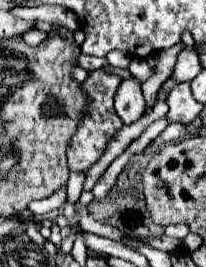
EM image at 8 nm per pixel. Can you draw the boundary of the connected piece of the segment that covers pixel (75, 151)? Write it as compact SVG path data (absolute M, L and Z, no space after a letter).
M93 70L93 72L89 72L87 80L81 82L81 88L87 94L89 108L87 108L87 114L79 120L77 130L75 130L73 138L71 138L71 146L67 150L69 168L73 172L77 172L77 170L87 172L89 166L95 164L101 158L101 154L105 152L107 140L123 126L123 122L117 118L117 112L113 108L113 96L115 96L119 84L121 84L121 78L117 74L107 74L105 70Z

